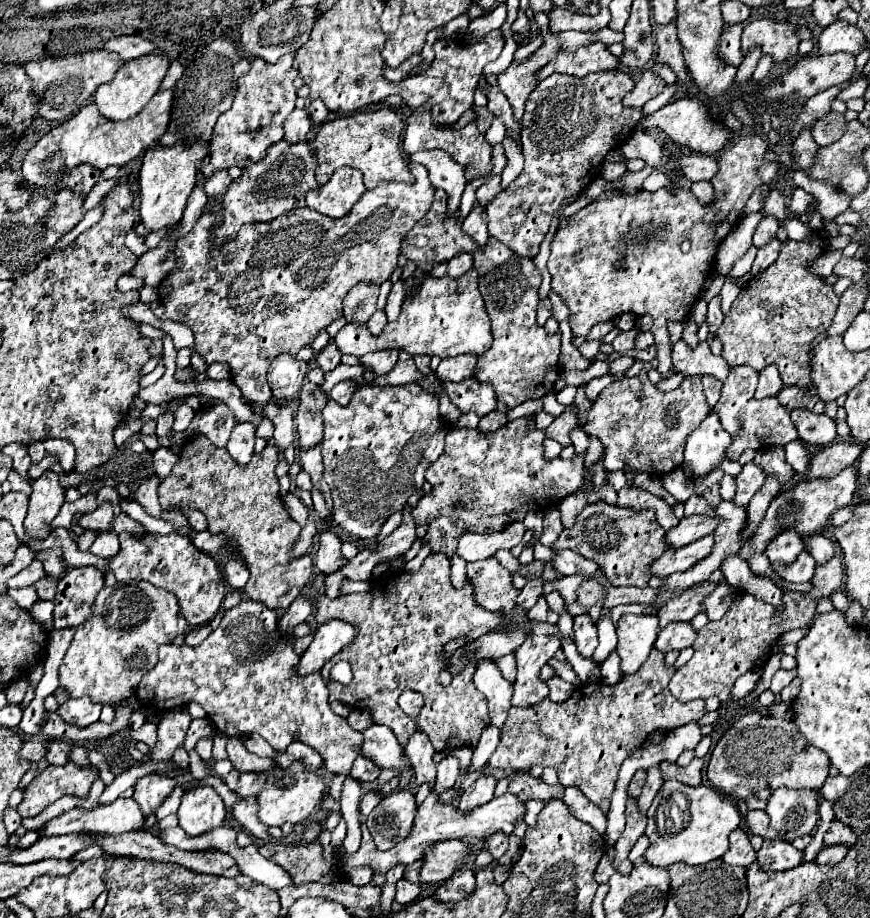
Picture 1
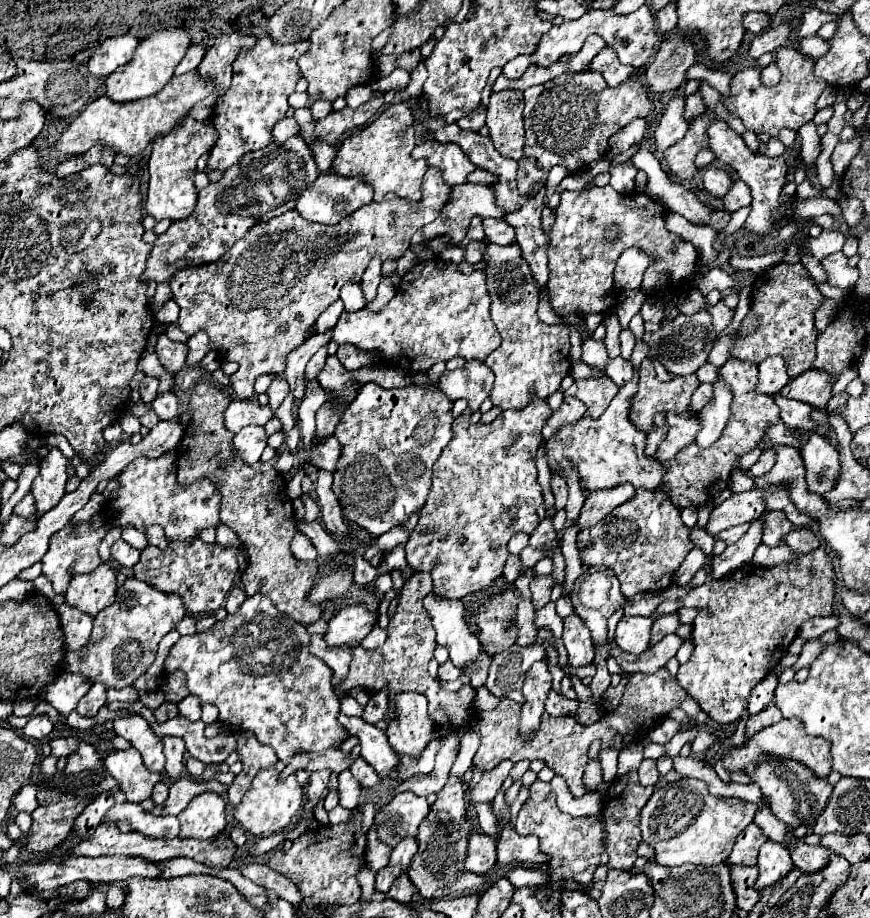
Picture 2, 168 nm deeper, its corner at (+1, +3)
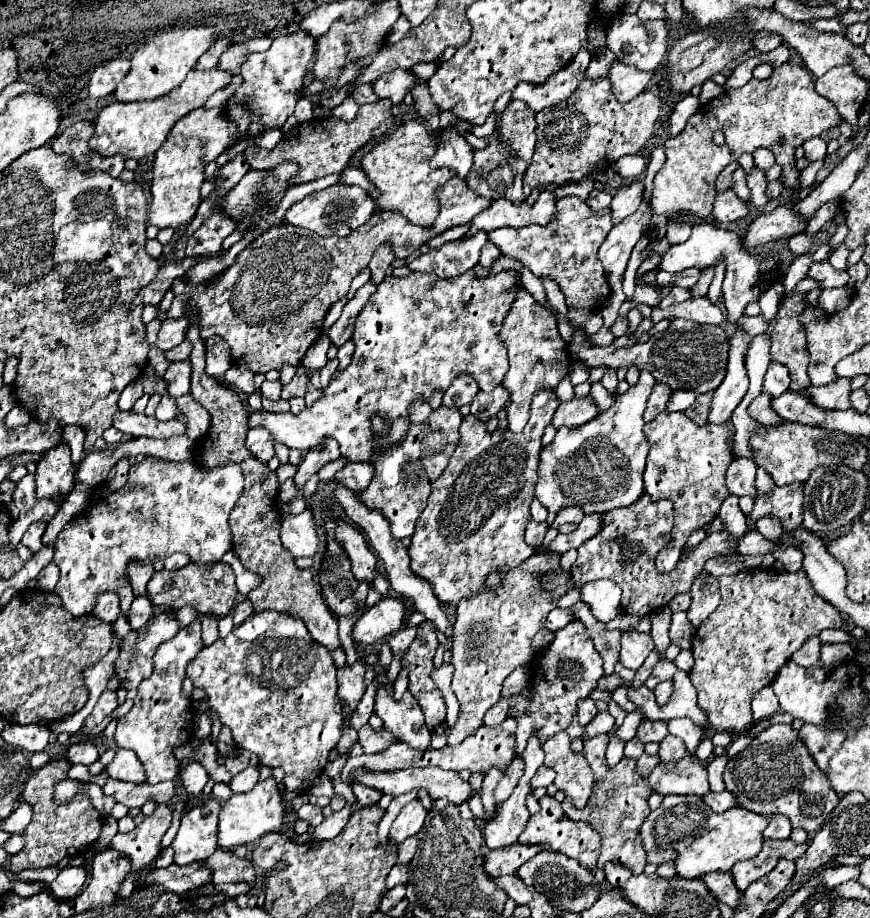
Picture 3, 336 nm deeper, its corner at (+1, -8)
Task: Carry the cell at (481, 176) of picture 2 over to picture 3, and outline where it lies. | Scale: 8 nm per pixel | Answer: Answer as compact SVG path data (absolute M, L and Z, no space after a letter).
M496 129L488 141L490 145L486 149L474 151L474 165L466 177L468 187L486 199L506 197L514 203L522 201L522 175L526 171L526 162L504 155L508 147L502 145Z

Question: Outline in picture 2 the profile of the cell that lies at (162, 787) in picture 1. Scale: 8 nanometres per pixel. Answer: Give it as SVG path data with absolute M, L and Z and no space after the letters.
M114 750L104 760L106 770L114 776L126 794L124 802L142 802L150 798L152 788L158 784L160 774L146 770L138 750Z

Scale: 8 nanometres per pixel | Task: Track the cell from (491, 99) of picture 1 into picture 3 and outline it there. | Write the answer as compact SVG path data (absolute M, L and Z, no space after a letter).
M510 101L504 113L500 115L496 133L502 145L506 145L514 157L530 163L536 143L534 129L534 111L530 111L530 107L526 107L526 103L522 101Z

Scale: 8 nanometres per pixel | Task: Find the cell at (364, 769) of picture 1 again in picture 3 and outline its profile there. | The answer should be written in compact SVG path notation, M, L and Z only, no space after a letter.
M354 783L352 785L354 789L354 795L356 795L356 803L360 807L370 807L370 805L376 805L382 797L382 793L378 789L372 789L372 787L366 787L362 783Z

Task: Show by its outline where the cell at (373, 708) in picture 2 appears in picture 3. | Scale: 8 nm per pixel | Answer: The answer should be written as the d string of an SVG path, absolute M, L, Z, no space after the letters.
M400 671L400 675L398 675L396 681L394 681L394 693L392 693L392 697L398 699L398 697L402 697L406 691L408 691L408 675L406 675L406 671Z

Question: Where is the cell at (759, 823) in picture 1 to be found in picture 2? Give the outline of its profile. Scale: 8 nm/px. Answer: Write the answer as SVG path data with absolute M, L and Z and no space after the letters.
M788 834L788 842L794 846L792 850L792 860L794 866L800 868L802 872L818 872L820 868L824 868L830 860L830 850L824 846L810 846L810 844L802 844L798 842L792 834Z

